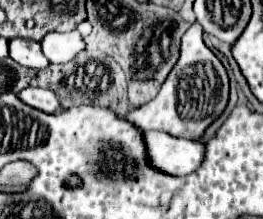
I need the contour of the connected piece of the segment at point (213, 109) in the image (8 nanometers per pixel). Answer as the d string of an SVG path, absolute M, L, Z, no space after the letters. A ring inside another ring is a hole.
M194 22L182 36L180 42L180 58L174 64L172 72L168 74L166 82L162 84L162 90L154 100L148 104L130 110L124 120L134 124L142 130L160 130L176 138L188 138L196 140L202 136L206 126L224 112L228 102L228 74L222 66L222 62L208 50L208 46L202 40L202 26ZM184 80L184 118L178 112L178 88Z

